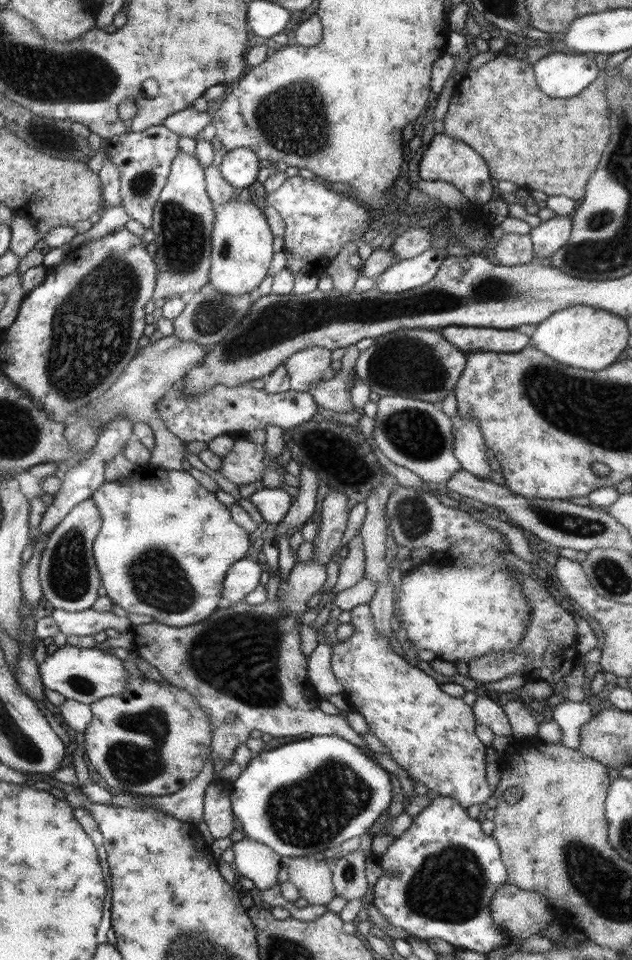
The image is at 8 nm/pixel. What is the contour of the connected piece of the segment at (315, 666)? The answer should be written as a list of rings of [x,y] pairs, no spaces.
[[[319,643],[308,657],[306,676],[312,689],[321,699],[328,698],[329,694],[342,694],[341,685],[332,673],[330,658],[330,646]]]

